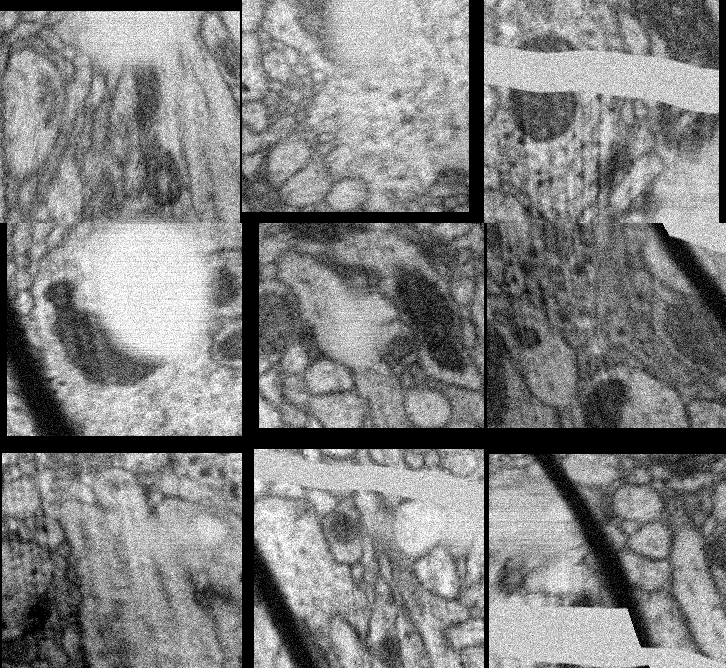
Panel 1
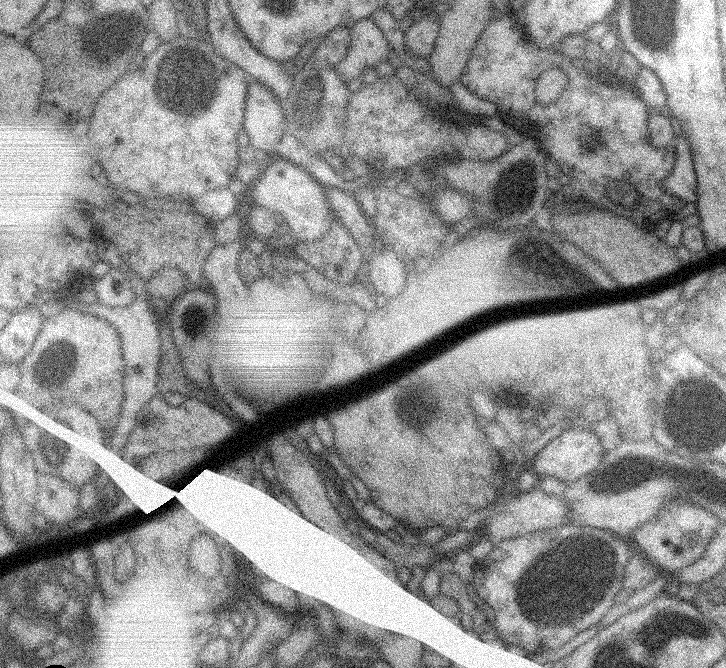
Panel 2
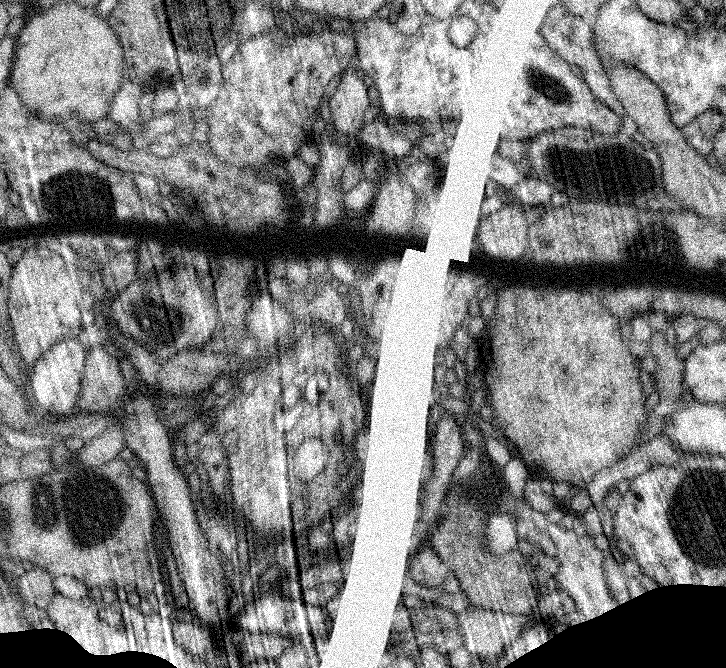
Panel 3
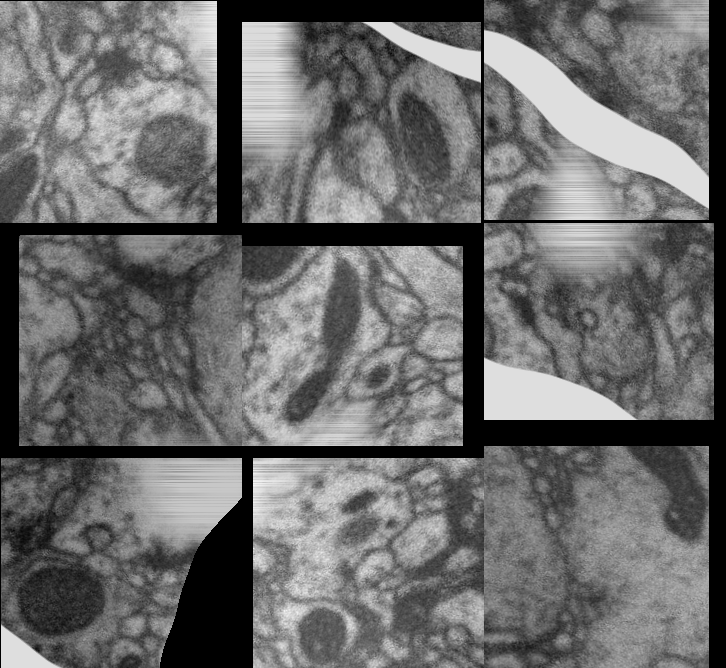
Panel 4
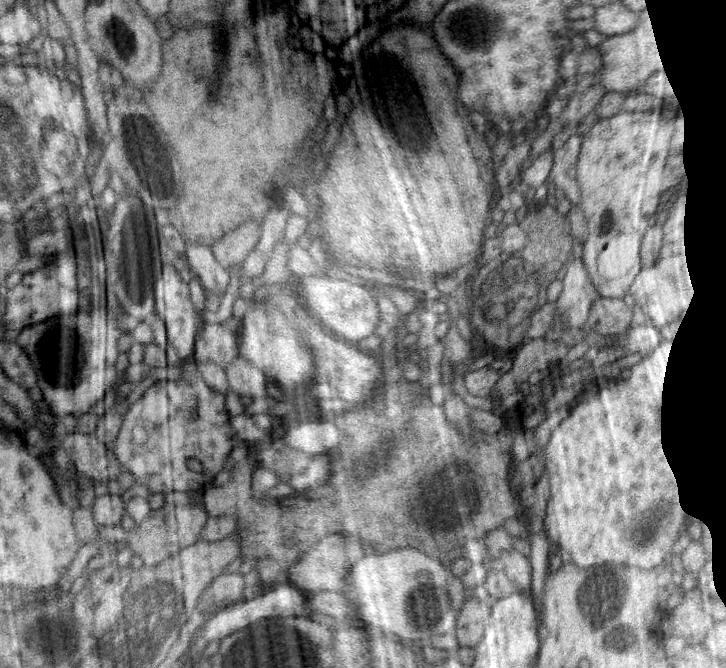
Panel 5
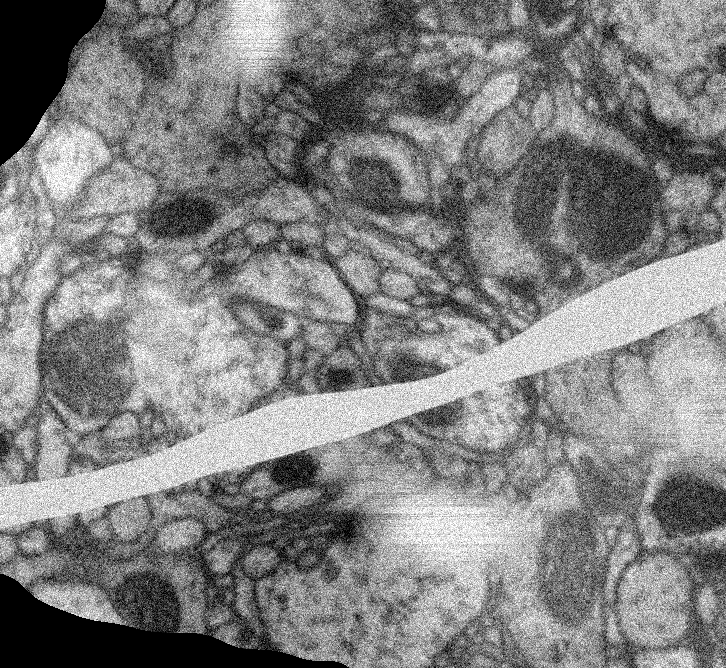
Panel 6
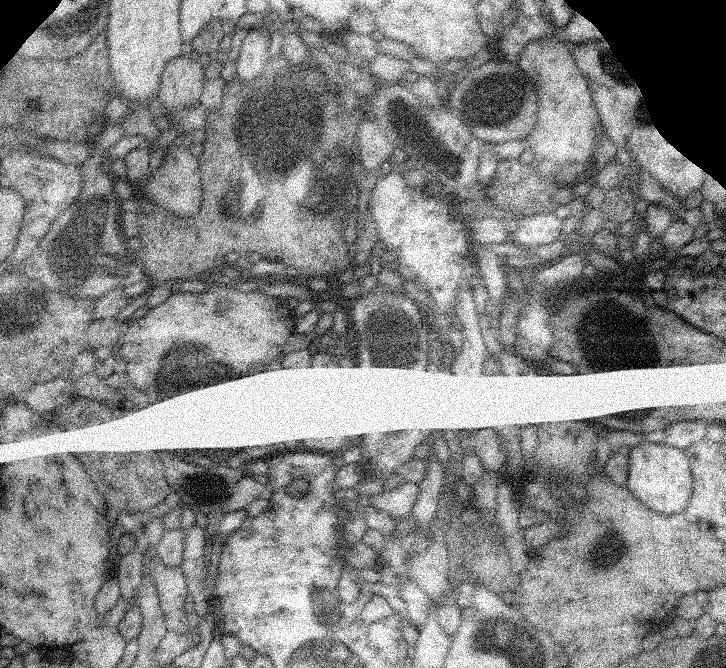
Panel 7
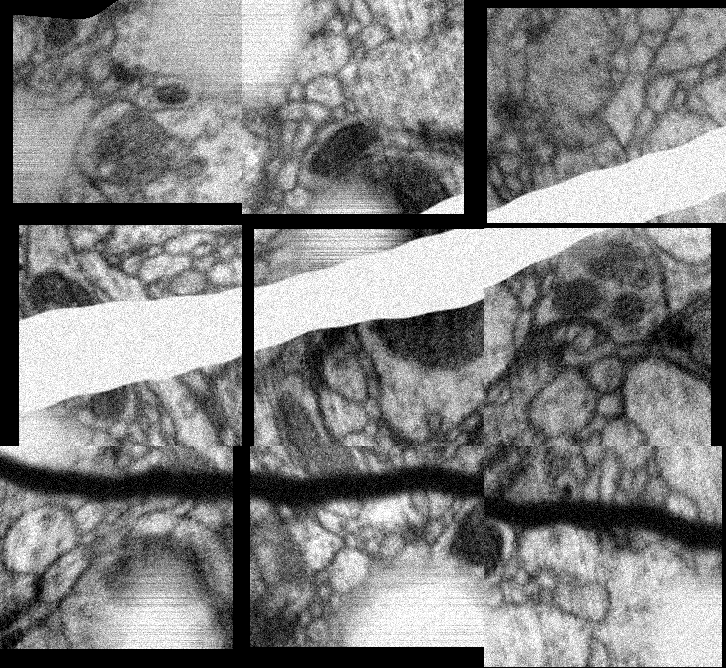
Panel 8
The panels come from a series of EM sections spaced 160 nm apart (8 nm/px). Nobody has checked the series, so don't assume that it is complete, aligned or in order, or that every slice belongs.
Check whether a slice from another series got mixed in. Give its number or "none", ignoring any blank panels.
1

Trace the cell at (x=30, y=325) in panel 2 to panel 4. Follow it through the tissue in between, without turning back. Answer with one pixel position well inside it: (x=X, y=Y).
(x=502, y=156)

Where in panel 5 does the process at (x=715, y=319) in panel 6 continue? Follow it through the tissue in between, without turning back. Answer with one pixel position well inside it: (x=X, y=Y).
(x=469, y=629)

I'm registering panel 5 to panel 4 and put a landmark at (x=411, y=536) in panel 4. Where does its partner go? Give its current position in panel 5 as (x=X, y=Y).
(x=224, y=362)

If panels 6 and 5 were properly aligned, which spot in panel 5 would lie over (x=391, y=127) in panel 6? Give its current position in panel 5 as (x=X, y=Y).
(x=369, y=295)

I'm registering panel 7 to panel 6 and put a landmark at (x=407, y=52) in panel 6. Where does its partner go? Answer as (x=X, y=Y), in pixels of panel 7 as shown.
(x=478, y=259)

